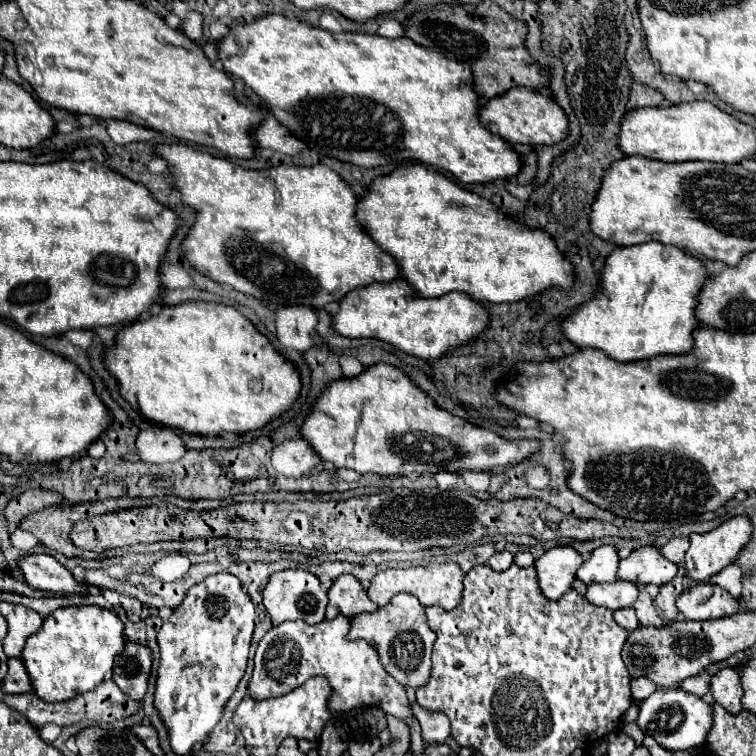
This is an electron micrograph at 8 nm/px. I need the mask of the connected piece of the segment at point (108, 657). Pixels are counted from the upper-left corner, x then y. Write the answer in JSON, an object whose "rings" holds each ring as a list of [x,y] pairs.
{"rings":[[[66,606],[48,614],[42,622],[42,628],[26,640],[26,646],[22,650],[22,662],[30,676],[34,694],[44,702],[62,702],[96,688],[96,684],[100,684],[100,680],[104,680],[104,676],[112,670],[114,656],[122,652],[122,646],[124,624],[112,610],[100,606]]]}

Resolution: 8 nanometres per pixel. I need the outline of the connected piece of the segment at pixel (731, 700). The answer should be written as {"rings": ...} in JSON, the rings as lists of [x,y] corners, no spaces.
{"rings":[[[722,668],[718,674],[712,676],[712,696],[714,702],[722,704],[730,714],[742,712],[742,684],[740,684],[740,672],[736,668]]]}

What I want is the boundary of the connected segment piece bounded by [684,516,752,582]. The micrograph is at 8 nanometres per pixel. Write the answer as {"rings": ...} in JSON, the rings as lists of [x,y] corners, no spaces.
{"rings":[[[734,516],[710,532],[692,534],[690,548],[686,550],[686,556],[684,556],[688,578],[692,578],[696,582],[704,582],[704,580],[716,576],[722,568],[726,568],[728,564],[732,564],[736,560],[740,548],[744,548],[744,544],[748,544],[750,534],[752,534],[752,524],[748,524],[746,516]]]}

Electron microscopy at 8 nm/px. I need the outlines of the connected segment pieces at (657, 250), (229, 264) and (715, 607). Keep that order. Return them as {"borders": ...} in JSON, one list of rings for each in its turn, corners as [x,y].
{"borders":[[[[644,242],[628,248],[616,248],[606,260],[600,288],[596,296],[574,310],[564,324],[562,330],[566,338],[570,338],[580,348],[596,348],[608,352],[614,360],[620,362],[634,362],[652,358],[658,354],[682,354],[690,352],[694,346],[692,332],[700,326],[696,320],[696,304],[700,288],[712,278],[712,274],[704,268],[704,262],[686,254],[676,246],[668,246],[662,242]]],[[[162,144],[158,146],[158,154],[160,158],[164,158],[170,166],[170,172],[174,174],[174,184],[176,190],[180,192],[180,200],[184,204],[188,204],[190,208],[194,208],[198,212],[198,220],[196,224],[190,228],[188,236],[182,242],[184,254],[190,260],[190,264],[202,272],[204,276],[222,282],[222,284],[230,284],[234,290],[244,292],[244,294],[252,294],[256,298],[266,298],[270,302],[276,302],[280,306],[312,306],[312,308],[322,308],[330,302],[340,302],[348,292],[356,290],[356,288],[364,288],[368,284],[374,282],[392,282],[396,278],[400,278],[400,268],[398,262],[386,254],[370,236],[368,232],[364,232],[364,228],[360,228],[362,224],[356,220],[356,200],[358,196],[352,192],[352,188],[328,166],[316,164],[316,166],[274,166],[274,168],[266,168],[266,170],[246,170],[226,158],[216,158],[212,154],[200,152],[192,146],[186,144]]],[[[696,584],[676,598],[678,610],[688,620],[712,620],[732,616],[740,610],[738,600],[716,584]]]]}

